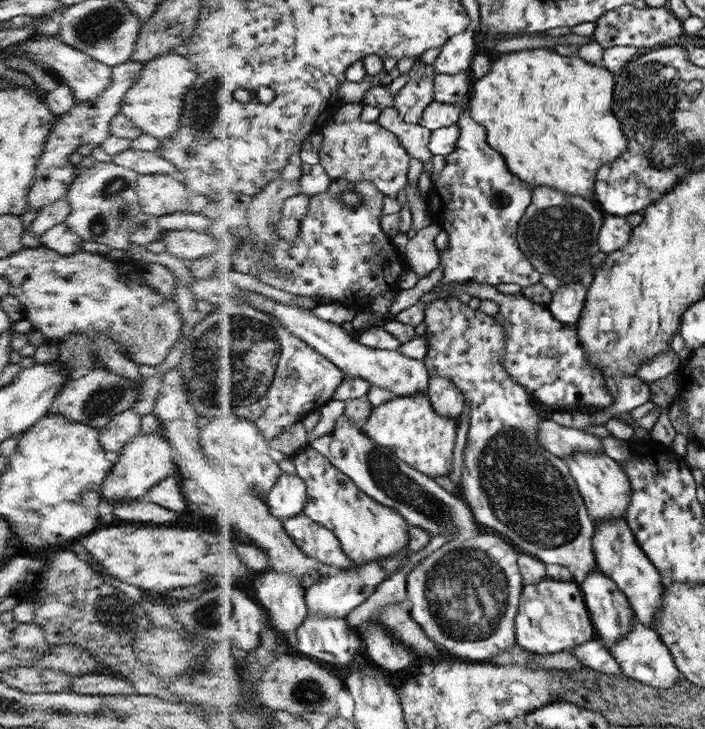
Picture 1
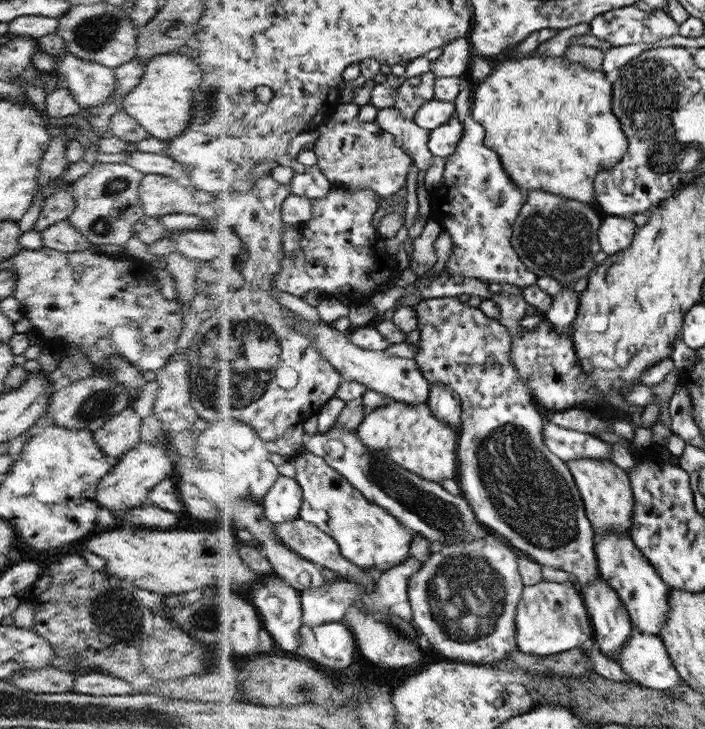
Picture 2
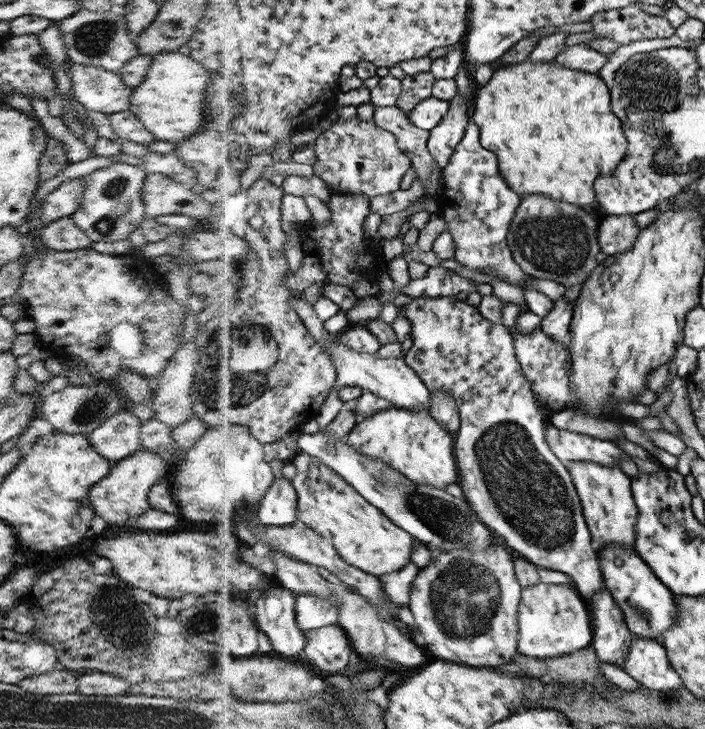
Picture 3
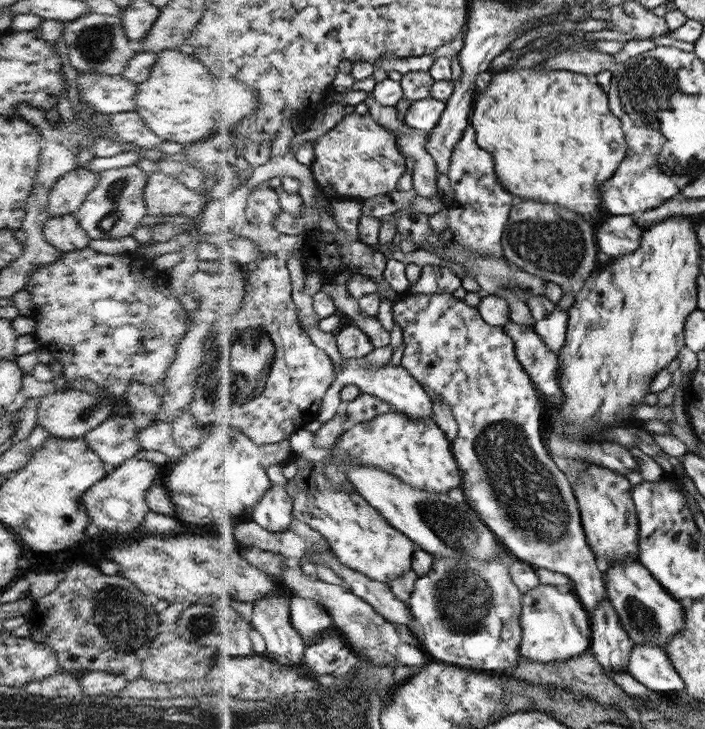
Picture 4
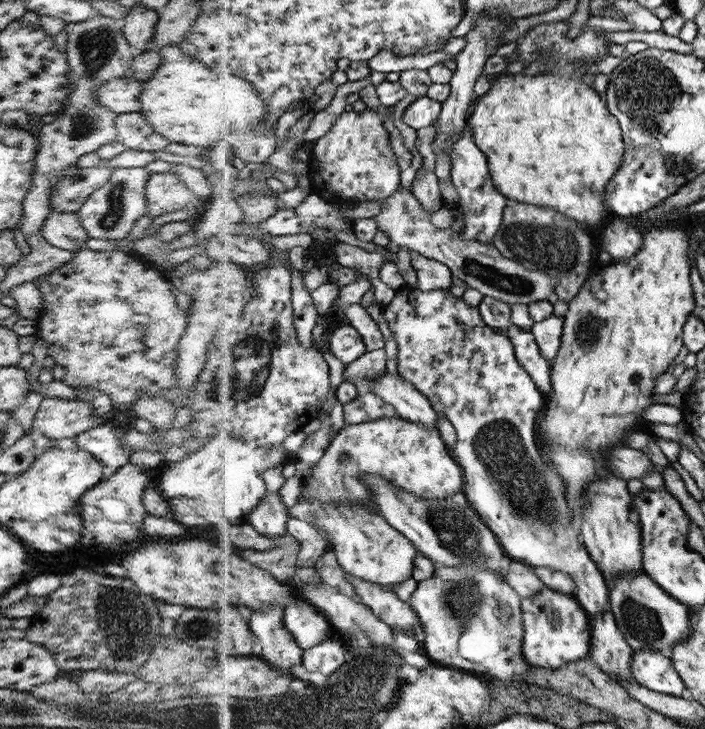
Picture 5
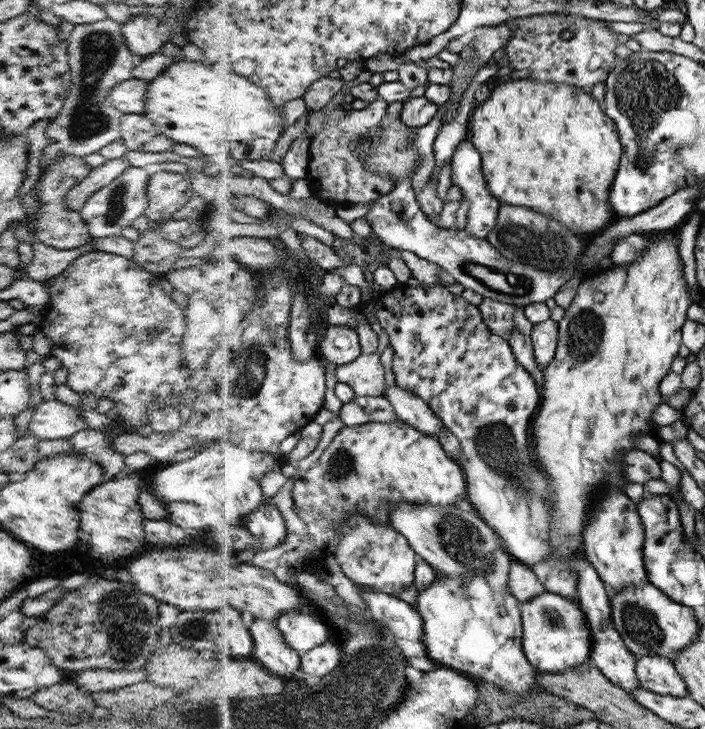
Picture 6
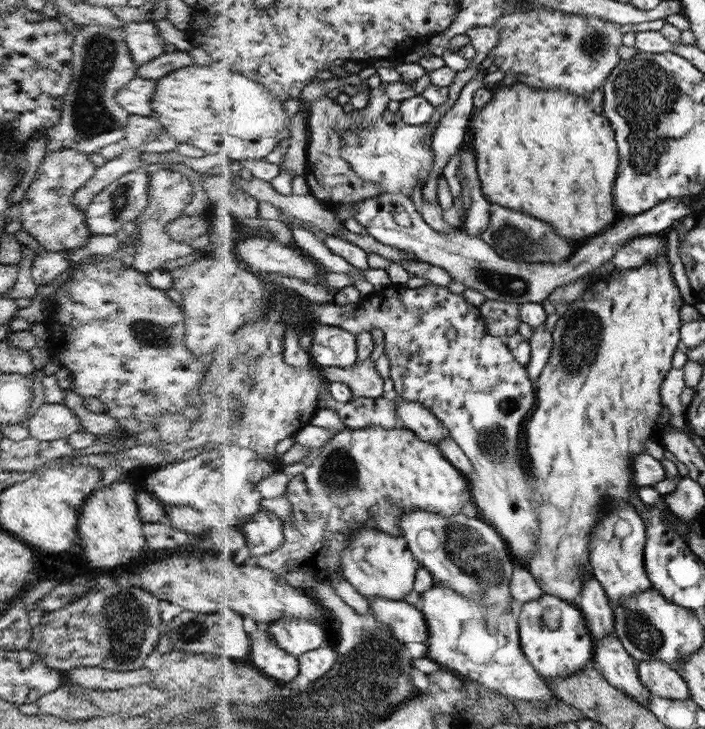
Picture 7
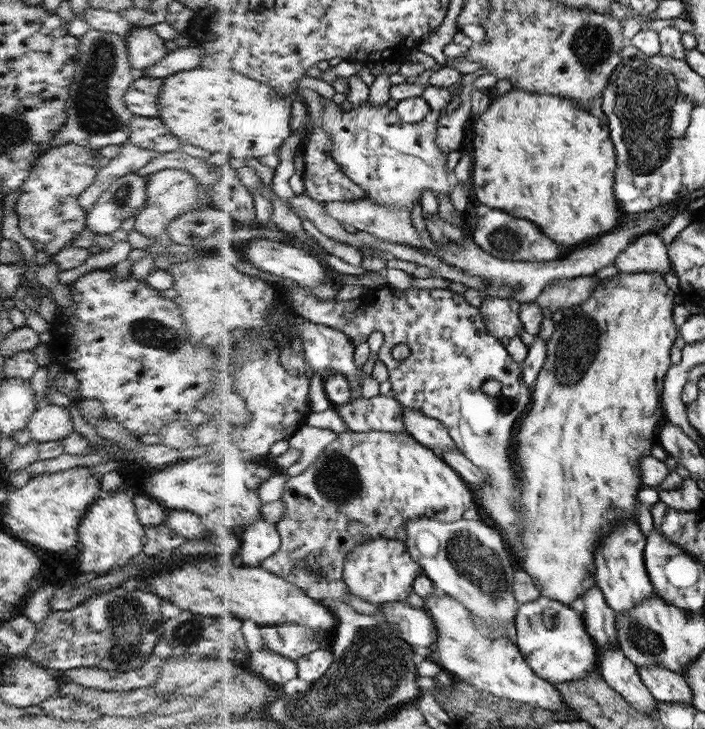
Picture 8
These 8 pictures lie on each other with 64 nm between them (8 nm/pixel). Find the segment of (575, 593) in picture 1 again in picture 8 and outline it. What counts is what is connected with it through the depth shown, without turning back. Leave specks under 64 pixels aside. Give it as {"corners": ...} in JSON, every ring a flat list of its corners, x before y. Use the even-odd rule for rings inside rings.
{"corners":[[541,596,520,605,514,626,516,645,540,678,554,685,599,673,601,648,585,629,582,615,578,615,569,605]]}

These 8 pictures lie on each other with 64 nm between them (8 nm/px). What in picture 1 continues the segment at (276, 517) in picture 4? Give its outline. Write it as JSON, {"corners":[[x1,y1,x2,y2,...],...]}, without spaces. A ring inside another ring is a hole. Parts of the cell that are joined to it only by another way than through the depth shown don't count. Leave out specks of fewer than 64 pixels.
{"corners":[[284,474,278,484,269,492,266,501,272,512,283,520,304,513,309,494,307,482,299,475]]}

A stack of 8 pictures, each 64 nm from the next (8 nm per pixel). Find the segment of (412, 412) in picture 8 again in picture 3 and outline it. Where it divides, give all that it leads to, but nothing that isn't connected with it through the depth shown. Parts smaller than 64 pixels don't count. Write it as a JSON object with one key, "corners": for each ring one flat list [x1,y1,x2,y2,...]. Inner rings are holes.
{"corners":[[342,333,333,334,338,338,334,346,324,346,326,352,332,356,332,360,339,370,339,379,335,384,334,390,325,400,319,424,322,431,325,431,338,416,345,405,345,400,341,397,341,390,345,386,361,386,367,391,372,391,378,396,384,396,390,399,395,406,407,408,408,410,431,410,433,392,427,387,427,384,420,378,420,375,408,365,406,357,404,358,382,358,376,353,362,353,354,351,352,347,342,344]]}

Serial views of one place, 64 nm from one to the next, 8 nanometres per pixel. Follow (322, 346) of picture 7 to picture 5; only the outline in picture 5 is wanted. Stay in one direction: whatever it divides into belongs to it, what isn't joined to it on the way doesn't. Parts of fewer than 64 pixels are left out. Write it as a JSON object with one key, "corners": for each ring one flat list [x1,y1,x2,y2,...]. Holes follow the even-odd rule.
{"corners":[[351,324,337,326,329,335,332,353,346,366,356,362,369,352,364,337]]}

